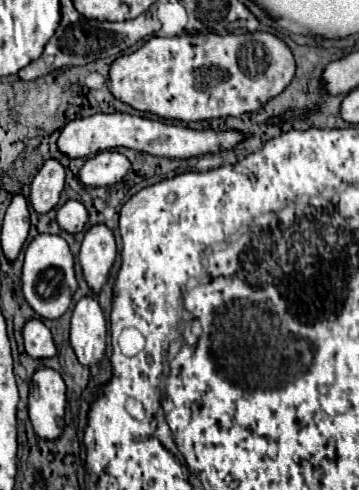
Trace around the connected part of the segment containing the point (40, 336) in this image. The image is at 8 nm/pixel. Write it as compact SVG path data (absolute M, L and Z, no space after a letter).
M30 320L24 326L24 348L32 358L54 358L56 344L50 330L40 320Z

